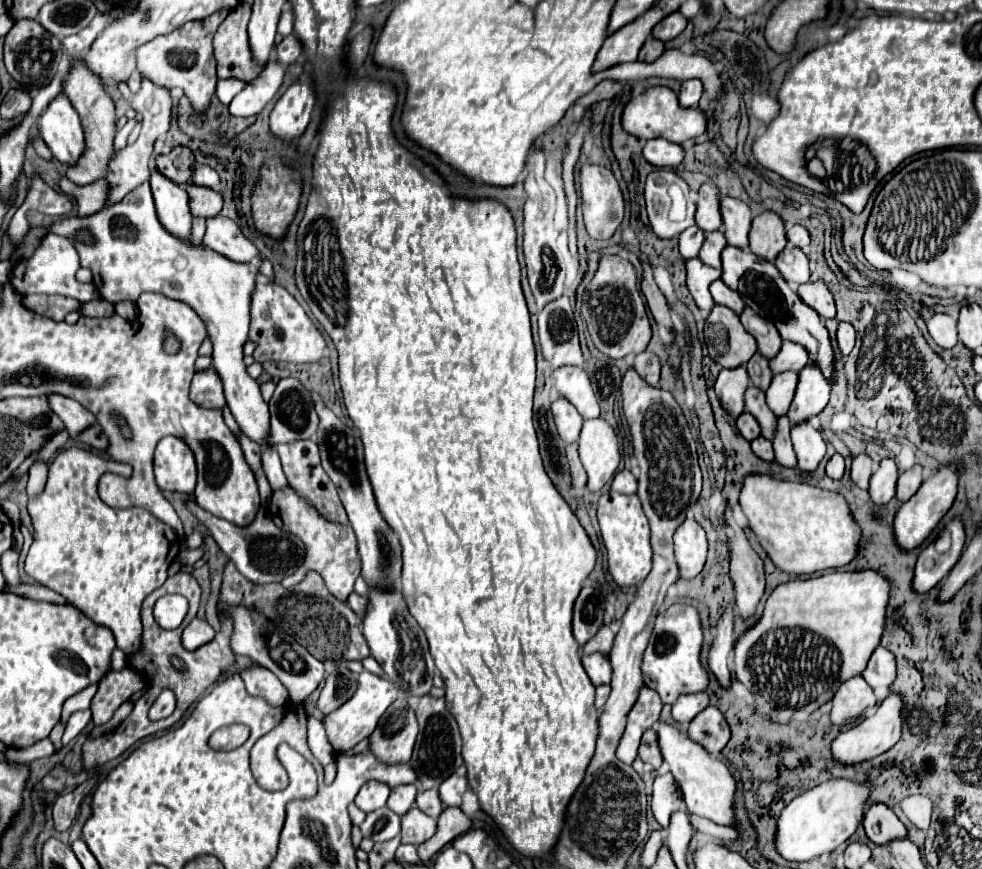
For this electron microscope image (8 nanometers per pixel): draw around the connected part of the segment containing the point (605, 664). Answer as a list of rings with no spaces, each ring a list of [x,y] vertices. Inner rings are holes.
[[[595,653],[595,655],[583,655],[581,661],[585,667],[585,673],[589,675],[589,679],[595,687],[609,683],[609,661],[607,661],[607,657]]]

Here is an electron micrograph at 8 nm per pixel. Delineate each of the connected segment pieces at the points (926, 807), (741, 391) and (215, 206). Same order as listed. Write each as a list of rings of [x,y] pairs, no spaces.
[[[909,795],[907,799],[901,801],[901,809],[921,831],[927,831],[931,823],[931,813],[933,813],[933,803],[929,797]]]
[[[745,367],[737,369],[723,369],[715,381],[715,393],[723,405],[723,409],[729,411],[731,417],[739,417],[745,411],[745,391],[749,387],[749,375]]]
[[[185,185],[185,189],[189,195],[189,209],[191,209],[193,217],[211,219],[211,217],[219,215],[221,205],[223,205],[223,197],[217,191],[201,189],[197,185]]]

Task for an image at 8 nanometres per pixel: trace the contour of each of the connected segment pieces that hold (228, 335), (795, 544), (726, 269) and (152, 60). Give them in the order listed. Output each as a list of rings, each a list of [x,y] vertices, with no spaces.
[[[147,181],[133,189],[117,209],[109,209],[109,213],[99,211],[87,219],[61,219],[49,227],[49,233],[73,239],[81,229],[93,233],[93,243],[79,243],[80,264],[91,269],[93,283],[103,299],[111,303],[135,301],[141,293],[155,291],[165,293],[167,297],[177,297],[199,313],[213,343],[213,367],[223,381],[227,405],[243,433],[265,447],[265,437],[269,433],[269,407],[261,397],[257,381],[247,375],[243,363],[243,343],[249,333],[249,295],[255,285],[257,269],[253,269],[253,265],[225,261],[225,257],[217,257],[217,253],[201,245],[185,245],[185,241],[169,237],[157,221]]]
[[[747,477],[739,503],[761,547],[769,553],[775,567],[785,573],[811,575],[845,567],[857,557],[861,527],[841,493],[807,483],[773,481],[773,477]]]
[[[729,245],[729,247],[725,247],[725,253],[723,253],[723,277],[721,279],[727,287],[731,287],[733,291],[737,291],[741,295],[741,299],[745,301],[747,307],[751,307],[761,317],[773,321],[773,325],[777,327],[779,335],[785,341],[793,341],[793,343],[805,347],[811,361],[821,369],[827,383],[833,385],[835,351],[831,347],[829,331],[825,329],[823,319],[817,315],[817,311],[811,309],[809,305],[805,305],[803,299],[799,299],[799,295],[785,283],[785,279],[781,277],[779,269],[773,263],[757,257],[755,253],[745,253],[745,251],[733,249]]]
[[[217,13],[217,17],[207,17],[205,21],[189,21],[181,29],[149,41],[149,45],[141,45],[141,49],[137,49],[139,73],[149,77],[151,81],[157,81],[157,85],[165,85],[169,89],[183,89],[195,111],[205,111],[211,97],[215,95],[213,89],[217,83],[217,73],[213,57],[213,35],[223,19],[225,13]]]

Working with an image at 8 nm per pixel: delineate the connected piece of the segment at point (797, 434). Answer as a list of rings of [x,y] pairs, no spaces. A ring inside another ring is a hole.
[[[807,421],[805,425],[793,425],[791,427],[791,439],[793,439],[793,447],[797,453],[797,461],[799,461],[799,469],[813,473],[821,459],[825,457],[827,445],[823,441],[821,431],[813,429]]]

